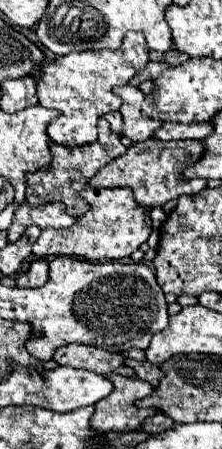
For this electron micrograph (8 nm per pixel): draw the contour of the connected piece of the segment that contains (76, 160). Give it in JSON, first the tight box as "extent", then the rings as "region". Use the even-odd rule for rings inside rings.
{"extent":[25,121,125,215],"region":[[[105,121],[99,123],[99,139],[91,145],[83,145],[83,147],[77,147],[77,149],[65,149],[65,147],[53,143],[51,145],[53,161],[49,163],[49,167],[45,167],[37,173],[25,175],[29,205],[37,207],[37,205],[43,205],[43,203],[61,201],[61,203],[65,203],[65,207],[71,215],[81,215],[87,209],[87,203],[79,197],[79,191],[87,185],[87,181],[101,167],[105,167],[109,161],[113,161],[115,157],[119,157],[123,153],[125,153],[125,145],[119,141],[119,135],[109,129],[109,125]]]}

